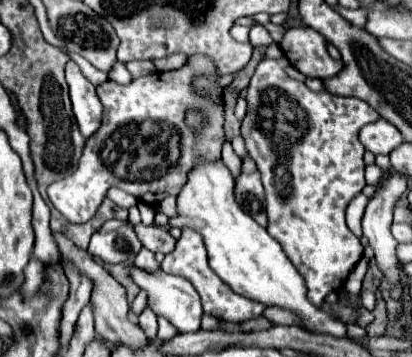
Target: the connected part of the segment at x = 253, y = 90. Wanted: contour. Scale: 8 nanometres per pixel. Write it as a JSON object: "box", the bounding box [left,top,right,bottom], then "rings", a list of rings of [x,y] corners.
{"box":[242,75,380,307],"rings":[[[252,75],[246,89],[246,101],[248,113],[242,121],[242,137],[248,155],[256,161],[258,171],[262,173],[268,203],[266,229],[278,243],[282,243],[284,253],[304,277],[308,301],[320,307],[328,293],[344,287],[348,273],[364,255],[360,239],[346,225],[346,207],[366,185],[362,159],[364,147],[358,141],[358,131],[366,123],[380,119],[380,115],[362,99],[338,97],[328,91],[316,93],[288,75]]]}

